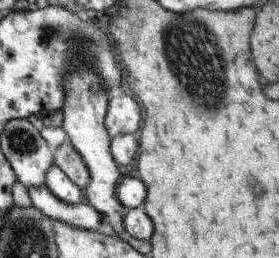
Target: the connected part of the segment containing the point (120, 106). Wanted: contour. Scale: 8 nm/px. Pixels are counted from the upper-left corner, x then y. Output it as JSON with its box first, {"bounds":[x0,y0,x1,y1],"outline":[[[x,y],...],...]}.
{"bounds":[106,94,144,137],"outline":[[[125,94],[115,95],[110,104],[106,125],[113,137],[132,134],[140,135],[141,124],[143,124],[144,108],[137,104],[133,96]]]}

